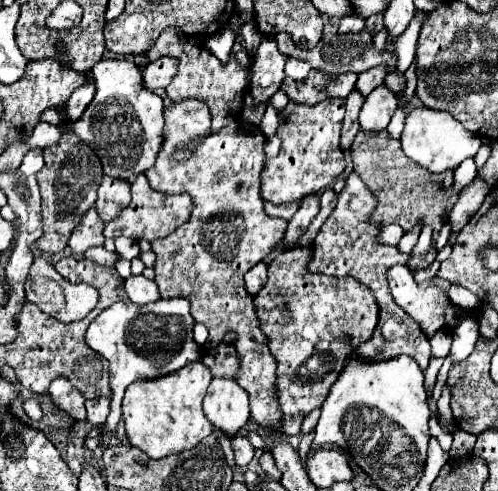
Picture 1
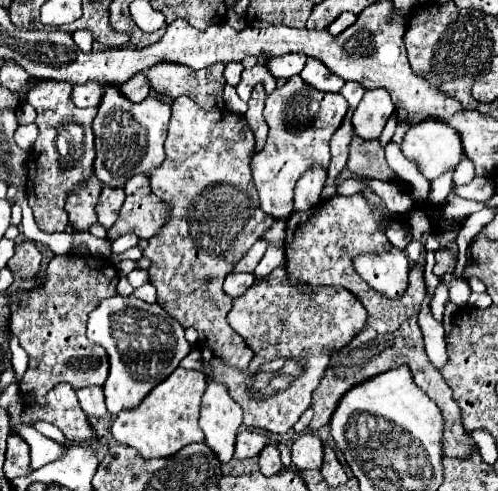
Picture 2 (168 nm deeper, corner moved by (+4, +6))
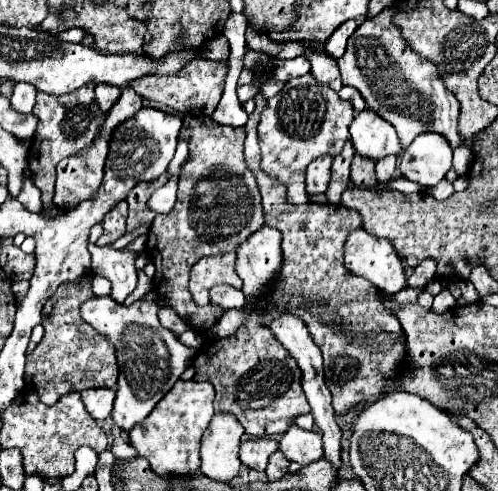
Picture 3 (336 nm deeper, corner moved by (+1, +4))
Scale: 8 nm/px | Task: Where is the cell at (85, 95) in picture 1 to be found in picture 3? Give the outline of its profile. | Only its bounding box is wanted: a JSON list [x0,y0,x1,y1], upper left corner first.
[96,85,122,113]

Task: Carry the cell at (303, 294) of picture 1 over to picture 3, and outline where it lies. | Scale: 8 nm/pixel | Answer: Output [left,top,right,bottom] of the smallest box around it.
[192,313,310,437]

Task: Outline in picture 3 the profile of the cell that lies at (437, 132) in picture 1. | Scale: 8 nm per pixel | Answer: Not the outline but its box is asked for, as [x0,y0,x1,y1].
[400,133,452,187]

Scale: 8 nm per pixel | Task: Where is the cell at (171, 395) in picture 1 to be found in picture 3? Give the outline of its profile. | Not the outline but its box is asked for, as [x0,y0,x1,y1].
[130,381,214,475]

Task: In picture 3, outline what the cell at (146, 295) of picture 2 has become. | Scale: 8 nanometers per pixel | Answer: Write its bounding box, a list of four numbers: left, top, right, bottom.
[158,307,189,335]

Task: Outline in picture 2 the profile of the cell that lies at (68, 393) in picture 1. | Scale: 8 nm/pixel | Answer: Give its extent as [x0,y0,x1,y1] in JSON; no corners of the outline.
[23,383,91,441]

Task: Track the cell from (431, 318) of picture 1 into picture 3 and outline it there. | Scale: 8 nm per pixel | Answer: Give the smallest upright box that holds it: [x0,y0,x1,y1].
[344,229,406,293]

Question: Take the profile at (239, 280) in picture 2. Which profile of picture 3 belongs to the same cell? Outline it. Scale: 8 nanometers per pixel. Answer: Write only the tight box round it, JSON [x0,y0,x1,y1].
[210,285,246,311]

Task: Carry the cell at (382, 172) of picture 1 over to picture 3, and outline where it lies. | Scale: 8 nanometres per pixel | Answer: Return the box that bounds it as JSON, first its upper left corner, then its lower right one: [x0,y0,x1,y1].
[350,157,376,189]

